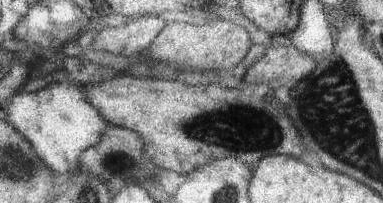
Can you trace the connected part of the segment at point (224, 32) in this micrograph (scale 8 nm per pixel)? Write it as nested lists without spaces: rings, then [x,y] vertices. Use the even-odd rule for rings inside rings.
[[[210,16],[202,24],[170,22],[158,35],[158,38],[149,46],[149,56],[153,59],[165,62],[182,64],[184,66],[214,71],[216,68],[231,70],[240,60],[244,60],[252,38],[246,28],[234,22]]]

